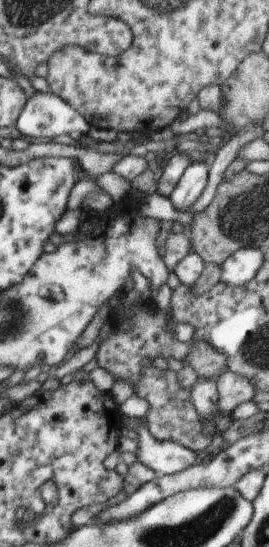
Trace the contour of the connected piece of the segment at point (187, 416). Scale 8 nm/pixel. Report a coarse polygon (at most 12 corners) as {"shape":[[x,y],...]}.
{"shape":[[146,368],[136,394],[160,443],[210,450],[192,389]]}

